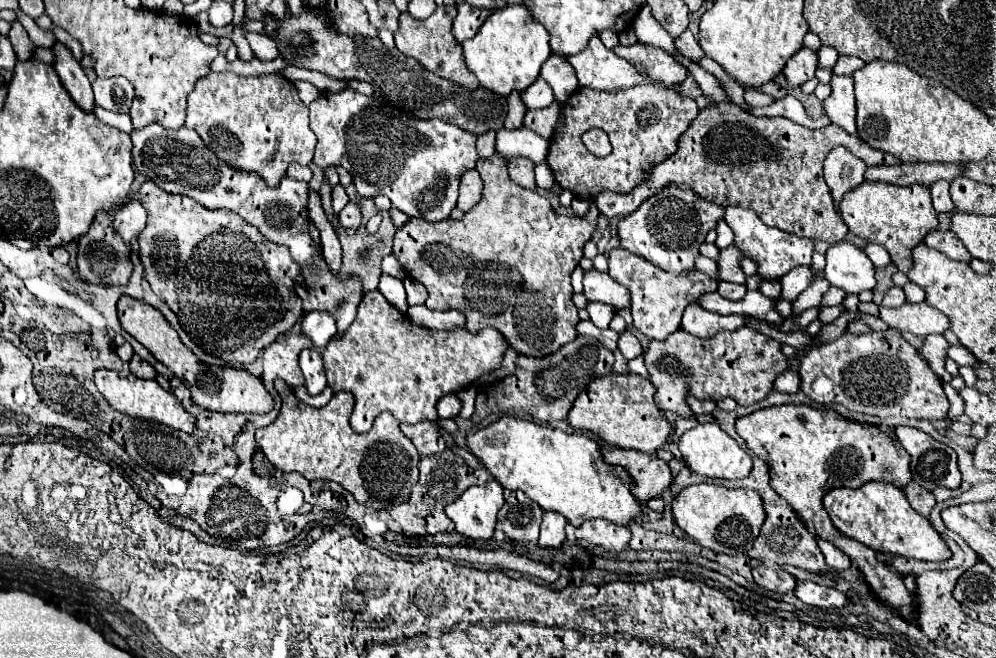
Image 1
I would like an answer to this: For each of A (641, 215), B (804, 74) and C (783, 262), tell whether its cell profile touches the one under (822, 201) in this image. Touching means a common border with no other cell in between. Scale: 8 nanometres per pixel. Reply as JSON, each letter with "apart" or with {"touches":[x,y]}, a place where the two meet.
{"A":{"touches":[678,186]},"B":"apart","C":{"touches":[767,224]}}

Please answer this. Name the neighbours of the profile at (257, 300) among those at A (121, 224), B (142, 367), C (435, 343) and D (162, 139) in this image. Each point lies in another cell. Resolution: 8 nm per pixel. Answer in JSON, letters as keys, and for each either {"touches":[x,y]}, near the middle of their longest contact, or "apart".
{"A":{"touches":[146,217]},"B":"apart","C":"apart","D":{"touches":[245,221]}}

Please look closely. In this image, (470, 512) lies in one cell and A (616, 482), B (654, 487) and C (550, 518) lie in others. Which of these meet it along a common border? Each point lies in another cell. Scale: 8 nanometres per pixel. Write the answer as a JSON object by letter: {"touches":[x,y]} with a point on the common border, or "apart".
{"A":{"touches":[499,483]},"B":"apart","C":"apart"}

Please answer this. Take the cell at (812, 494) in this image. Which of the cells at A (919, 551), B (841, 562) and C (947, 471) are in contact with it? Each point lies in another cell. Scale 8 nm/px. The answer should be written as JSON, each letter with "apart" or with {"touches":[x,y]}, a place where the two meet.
{"A":{"touches":[854,488]},"B":{"touches":[837,547]},"C":{"touches":[909,463]}}

